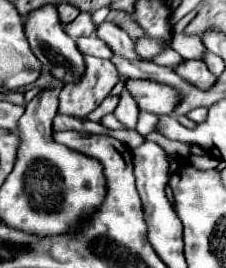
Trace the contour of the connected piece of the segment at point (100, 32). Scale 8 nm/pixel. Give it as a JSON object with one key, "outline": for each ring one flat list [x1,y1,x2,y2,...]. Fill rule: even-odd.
{"outline":[[107,21,101,23,101,25,97,27,97,37,103,39,115,55,125,57,125,59,129,59,129,61,141,61,141,57,137,57,137,51,133,51,133,41,131,41,129,35,127,35,123,29,119,29,117,25,107,23]]}

